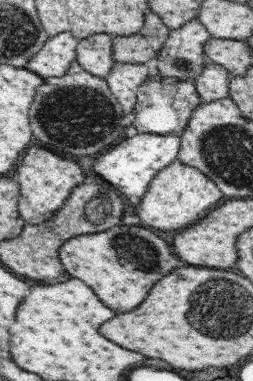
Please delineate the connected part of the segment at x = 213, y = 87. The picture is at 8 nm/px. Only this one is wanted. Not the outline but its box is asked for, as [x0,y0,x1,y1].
[191,61,230,103]

